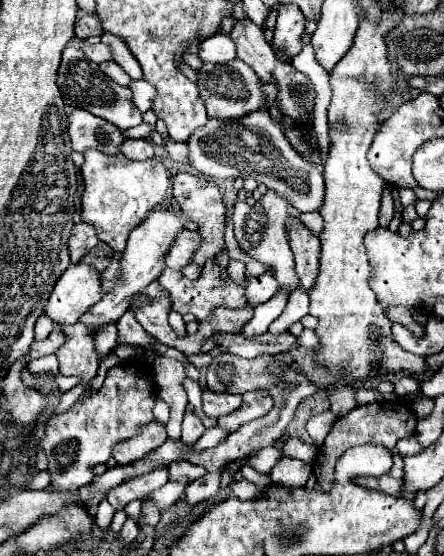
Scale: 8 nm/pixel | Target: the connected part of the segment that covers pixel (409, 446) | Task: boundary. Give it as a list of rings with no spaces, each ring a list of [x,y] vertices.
[[[411,436],[411,438],[403,438],[403,440],[399,440],[397,442],[397,452],[401,454],[401,456],[409,456],[409,454],[419,454],[423,448],[421,448],[421,444]]]

